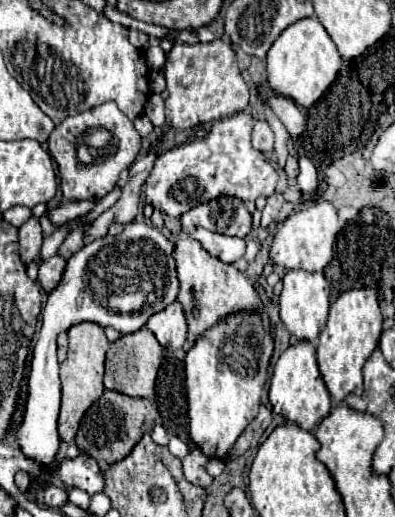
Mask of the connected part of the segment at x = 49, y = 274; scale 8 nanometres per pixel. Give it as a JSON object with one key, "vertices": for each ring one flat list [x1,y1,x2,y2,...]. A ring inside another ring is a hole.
{"vertices":[[57,254,53,256,53,258,49,258,49,260,45,260,41,266,39,266,39,284,41,284,41,290,45,292,45,294,51,294,57,286,59,286,59,282,61,282,61,278,63,278,63,272,65,272,65,262,63,262,63,258,59,258]]}

